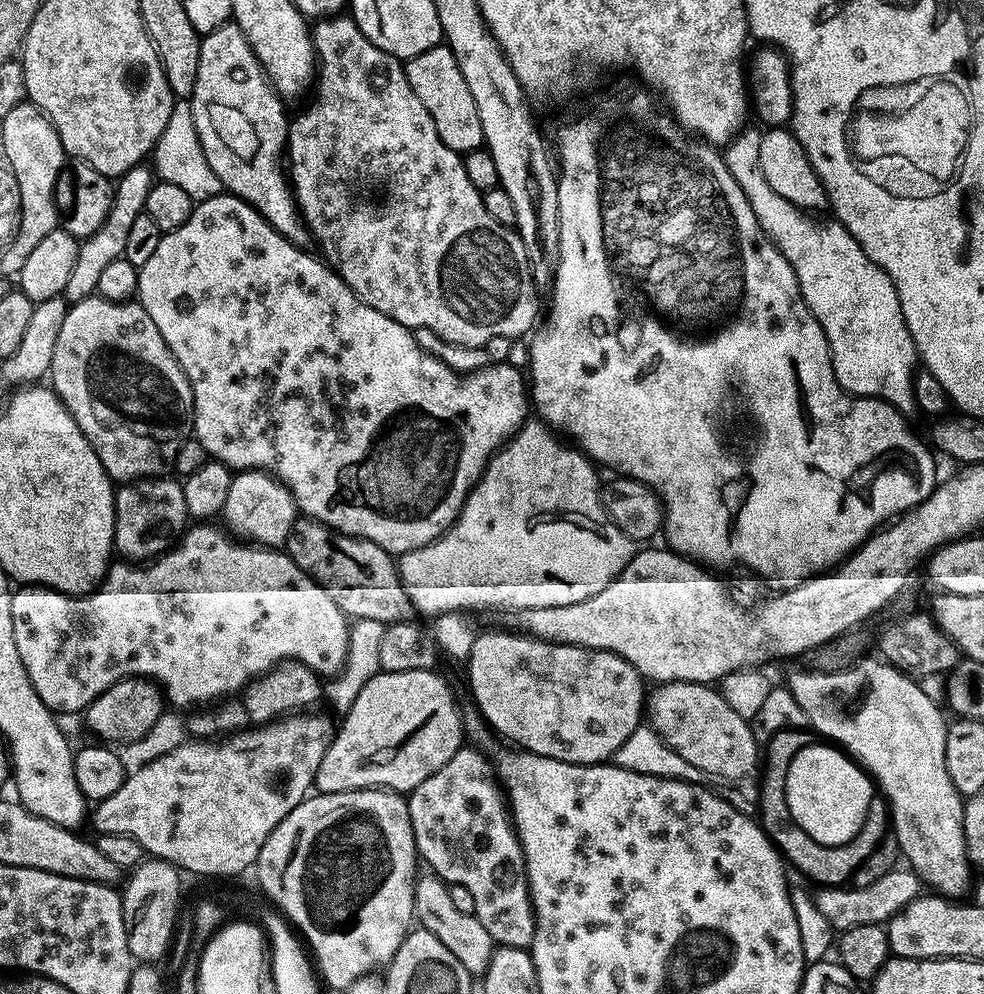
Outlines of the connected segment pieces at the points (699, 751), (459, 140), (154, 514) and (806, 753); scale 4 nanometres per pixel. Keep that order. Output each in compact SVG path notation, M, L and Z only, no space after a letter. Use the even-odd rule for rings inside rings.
M670 682L656 684L646 696L646 720L655 732L664 739L664 744L674 754L678 754L690 766L694 766L705 777L717 776L720 780L744 780L758 768L758 752L756 756L756 736L752 733L753 725L744 720L726 702L726 698L711 684L695 684L694 682Z
M437 46L403 61L403 66L414 94L418 94L418 102L422 102L430 118L434 118L438 138L442 138L442 142L446 142L450 150L461 154L483 149L485 142L482 118L478 118L474 94L470 92L470 86L462 76L460 63L454 58L452 51L446 46Z
M171 475L154 476L146 480L124 482L115 489L116 543L115 551L132 562L151 562L163 556L190 524L186 510L183 483Z
M810 742L806 747L796 749L794 758L786 770L786 802L790 806L790 814L794 823L802 826L802 830L806 830L806 834L810 834L810 838L814 838L814 842L833 848L848 844L862 830L874 804L872 801L874 781L853 757L840 750L832 752L833 745L831 743L820 743L824 744Z

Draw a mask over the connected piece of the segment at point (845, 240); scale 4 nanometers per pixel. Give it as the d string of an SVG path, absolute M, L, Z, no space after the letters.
M745 130L723 149L724 165L730 170L734 182L746 194L750 206L754 210L760 229L772 239L772 244L790 262L794 274L798 278L798 286L806 306L814 314L818 326L826 334L828 349L832 355L832 369L840 387L849 396L867 396L873 400L885 400L894 405L899 412L915 413L916 390L914 377L918 371L918 353L916 343L906 326L906 318L902 314L902 302L898 298L898 290L894 290L894 282L871 258L864 253L843 224L815 224L809 213L803 208L795 208L782 194L774 191L774 186L766 182L766 174L762 174L761 133Z

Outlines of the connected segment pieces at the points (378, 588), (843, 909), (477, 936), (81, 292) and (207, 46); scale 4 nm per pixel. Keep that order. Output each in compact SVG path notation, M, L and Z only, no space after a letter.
M297 518L288 535L286 551L353 621L373 620L387 626L413 619L414 609L400 581L397 561L393 553L382 550L382 546L357 536L344 536L317 520Z
M895 868L872 882L870 886L853 888L851 886L825 885L819 887L813 895L814 902L819 911L831 924L833 931L841 932L846 929L853 929L854 926L884 924L892 919L893 914L898 913L917 896L921 895L922 882L918 875L908 868Z
M421 875L416 881L414 890L415 923L430 934L434 934L434 938L438 938L438 942L442 942L442 946L446 946L446 950L450 950L450 954L454 954L454 958L458 958L458 962L462 962L462 966L466 966L466 970L471 976L483 977L484 971L490 966L490 958L494 951L494 941L490 938L490 934L486 934L486 926L482 926L482 922L478 922L475 914L467 916L454 906L448 893L449 885L445 884L439 876L427 875Z
M143 163L134 165L124 176L119 177L114 184L112 209L104 225L93 236L87 237L78 250L78 262L74 262L74 274L70 274L70 282L66 282L64 299L69 305L77 304L80 300L96 292L98 281L110 262L121 259L126 250L126 241L134 222L145 215L146 194L150 194L154 183L154 172L151 167L144 168Z
M235 22L224 23L201 39L198 74L190 103L206 162L218 174L221 185L261 212L293 244L303 245L306 225L282 167L290 116L284 113L285 101L273 88L246 34L242 34Z

